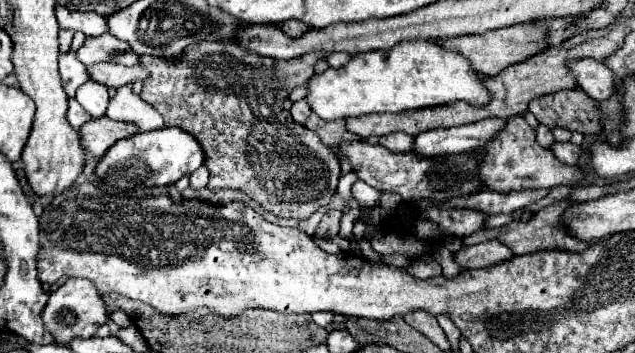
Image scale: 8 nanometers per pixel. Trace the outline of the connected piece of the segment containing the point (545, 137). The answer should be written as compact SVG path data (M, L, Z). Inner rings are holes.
M538 125L538 129L536 129L536 141L538 141L542 147L552 147L552 143L554 143L552 131L546 129L544 125Z

